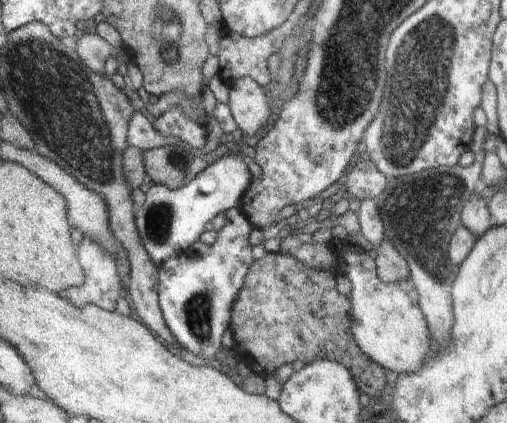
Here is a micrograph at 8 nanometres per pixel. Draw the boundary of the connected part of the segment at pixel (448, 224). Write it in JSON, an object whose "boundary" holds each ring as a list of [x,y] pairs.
{"boundary":[[[474,150],[474,162],[469,167],[437,167],[387,181],[385,190],[372,198],[379,208],[385,228],[384,238],[389,238],[397,252],[409,264],[410,280],[418,293],[418,302],[427,322],[430,335],[439,348],[445,348],[453,328],[453,296],[451,285],[455,282],[459,266],[449,260],[449,241],[461,225],[461,212],[473,189],[481,185],[484,153]]]}

